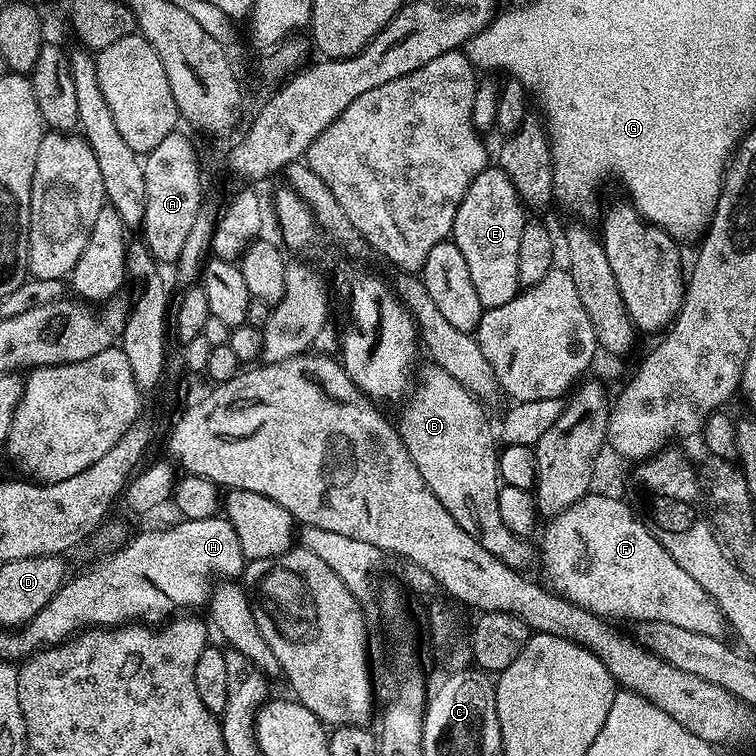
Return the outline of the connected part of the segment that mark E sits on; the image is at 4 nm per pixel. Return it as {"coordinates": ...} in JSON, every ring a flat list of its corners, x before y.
{"coordinates":[[498,166,483,168,470,182,458,214,454,214,452,243,462,250,478,302,486,308,503,306,522,290,518,274,518,246,521,241,526,209,510,178]]}

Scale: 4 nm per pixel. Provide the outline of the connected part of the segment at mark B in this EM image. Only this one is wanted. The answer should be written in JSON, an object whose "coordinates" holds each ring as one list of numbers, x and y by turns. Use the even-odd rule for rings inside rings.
{"coordinates":[[429,367,421,376,419,373,410,396,412,405,398,420,402,442,434,498,450,510,450,518,454,518,474,542,486,546,494,558,506,562,511,568,528,570,538,552,531,539,518,535,502,522,502,513,498,511,498,494,502,487,498,440,493,425,492,428,488,425,485,405,446,370]]}

